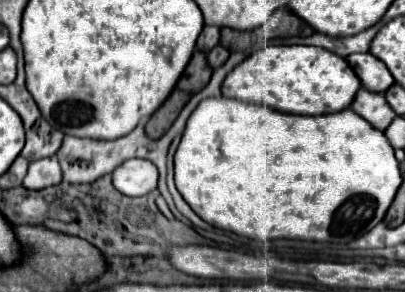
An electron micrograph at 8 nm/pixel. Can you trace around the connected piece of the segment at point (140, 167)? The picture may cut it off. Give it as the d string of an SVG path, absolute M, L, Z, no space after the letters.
M128 159L112 171L112 185L128 197L146 195L156 189L158 171L146 159Z

